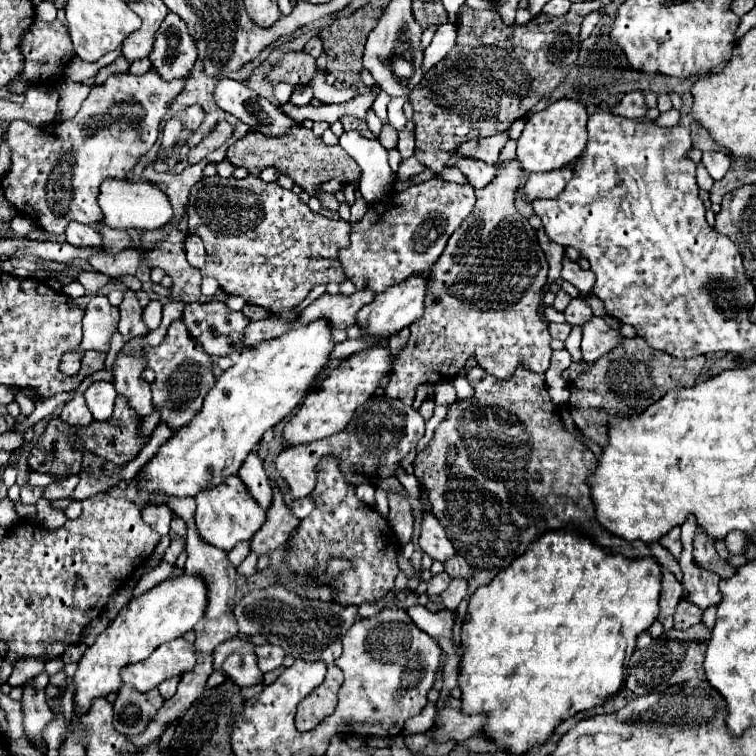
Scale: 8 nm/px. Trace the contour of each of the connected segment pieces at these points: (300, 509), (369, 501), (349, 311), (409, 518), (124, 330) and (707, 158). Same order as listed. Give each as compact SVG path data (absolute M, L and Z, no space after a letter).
M304 497L304 499L294 501L292 507L290 507L290 511L292 511L292 515L294 515L296 519L304 519L304 517L312 511L312 507L314 507L314 501L312 501L310 497Z
M363 483L355 488L358 499L367 505L373 505L375 502L375 489L369 483Z
M362 289L356 291L350 297L344 295L328 295L324 293L320 299L312 301L296 319L296 323L292 323L292 329L298 329L302 325L308 325L310 321L316 321L316 317L326 317L326 321L330 321L332 329L346 329L350 325L356 323L356 313L368 305L374 299L374 293Z
M388 493L388 503L390 503L390 515L388 521L402 545L406 545L412 539L414 531L414 515L408 499L404 499L398 493Z
M134 291L124 293L124 301L120 305L120 323L118 331L124 337L124 345L130 343L134 337L142 337L148 333L144 321L142 321L142 307L136 299Z
M722 151L702 153L702 165L708 169L708 173L714 181L720 181L726 175L726 171L730 169L730 163L732 163L730 157L726 157Z

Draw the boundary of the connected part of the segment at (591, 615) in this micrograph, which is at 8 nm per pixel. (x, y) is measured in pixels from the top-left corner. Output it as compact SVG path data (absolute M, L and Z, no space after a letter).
M550 531L544 533L536 543L528 547L524 555L520 555L508 569L500 571L488 585L478 587L468 603L468 613L462 623L462 661L458 687L462 691L462 713L476 715L486 713L486 725L482 727L482 735L502 747L510 755L524 755L534 747L544 745L560 721L574 717L580 711L594 709L604 705L612 695L616 695L624 683L624 661L632 655L636 647L636 639L640 633L648 631L648 627L658 617L658 597L660 597L660 567L654 559L626 559L622 555L610 555L602 551L598 545L590 543L586 537L578 537L572 531Z

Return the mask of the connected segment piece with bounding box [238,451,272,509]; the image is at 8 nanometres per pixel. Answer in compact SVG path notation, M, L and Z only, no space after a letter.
M252 451L246 457L244 465L238 471L238 477L242 479L248 493L254 497L254 501L258 501L258 505L262 505L262 509L268 509L272 503L272 485L262 469L262 463L260 463L256 451Z

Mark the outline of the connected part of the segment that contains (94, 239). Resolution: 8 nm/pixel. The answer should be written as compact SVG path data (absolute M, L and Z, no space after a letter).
M72 221L66 227L66 241L74 247L92 247L92 249L102 249L104 247L102 237L94 227L82 225L82 223L76 223L76 221Z

